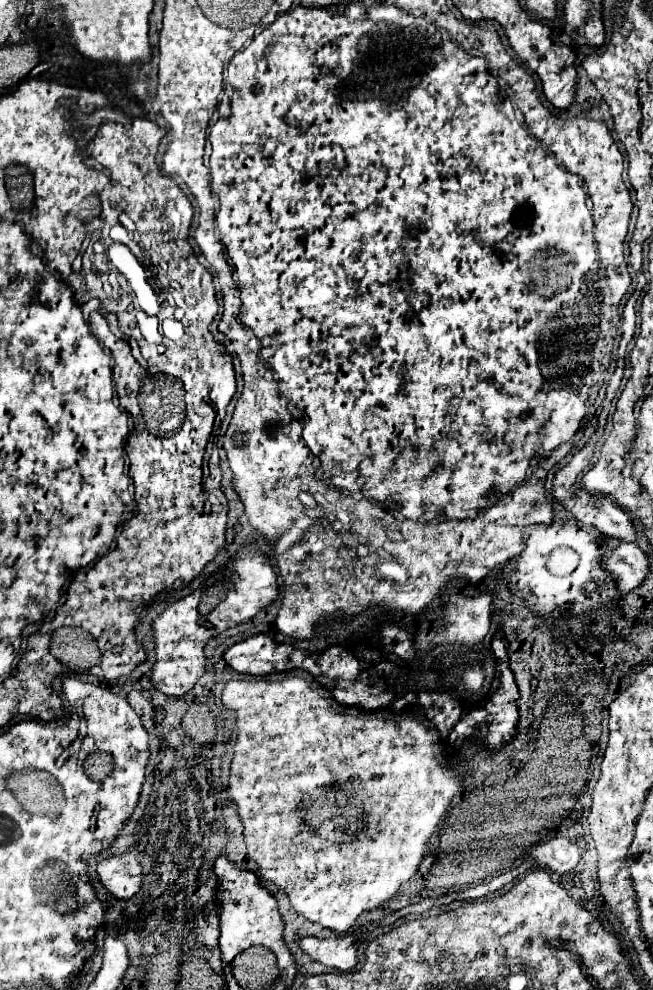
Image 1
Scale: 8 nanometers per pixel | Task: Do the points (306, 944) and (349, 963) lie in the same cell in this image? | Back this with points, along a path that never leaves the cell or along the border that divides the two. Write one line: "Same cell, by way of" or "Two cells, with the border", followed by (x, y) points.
Same cell, by way of (320, 956)

